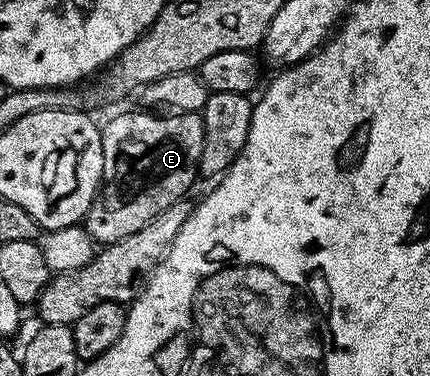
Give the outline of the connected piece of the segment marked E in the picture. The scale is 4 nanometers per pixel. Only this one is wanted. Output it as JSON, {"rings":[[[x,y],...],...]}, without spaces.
{"rings":[[[145,109],[125,111],[114,119],[109,119],[101,127],[101,148],[103,149],[103,173],[101,186],[93,199],[89,212],[85,214],[83,226],[94,244],[108,245],[139,233],[163,209],[175,205],[190,193],[189,186],[198,182],[197,166],[199,153],[203,153],[203,121],[195,111],[178,111],[176,113],[150,113]]]}

